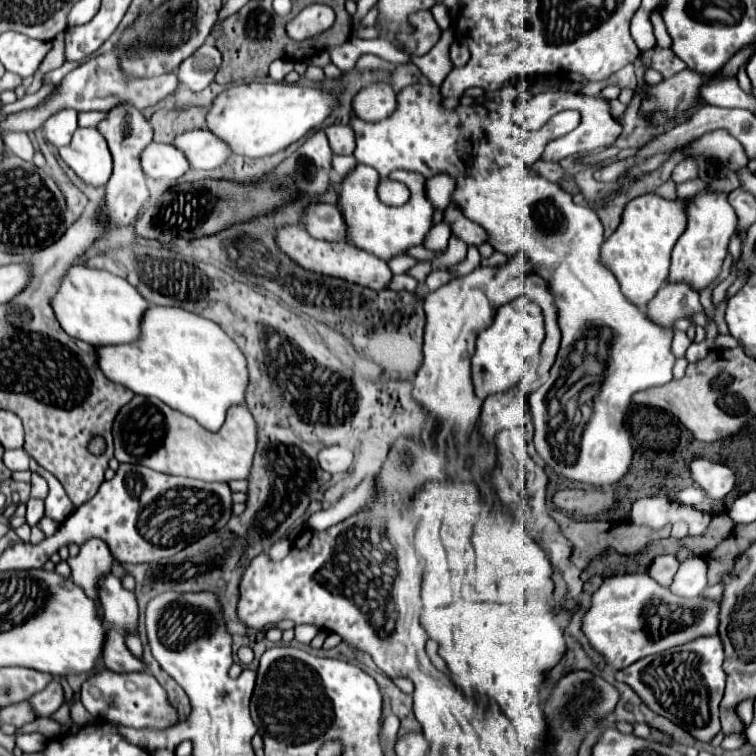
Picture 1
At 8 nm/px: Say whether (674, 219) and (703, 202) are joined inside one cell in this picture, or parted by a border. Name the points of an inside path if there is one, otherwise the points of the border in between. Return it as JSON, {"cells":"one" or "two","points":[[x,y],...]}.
{"cells":"two","points":[[666,283],[673,246],[675,246],[677,240],[687,229],[688,216],[686,207],[690,204],[689,199]]}

